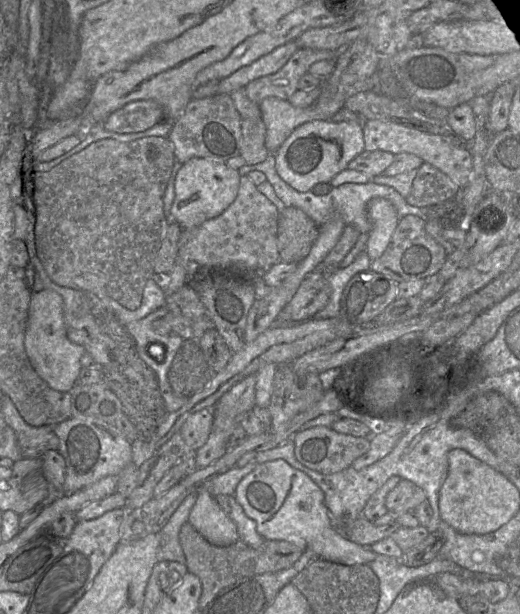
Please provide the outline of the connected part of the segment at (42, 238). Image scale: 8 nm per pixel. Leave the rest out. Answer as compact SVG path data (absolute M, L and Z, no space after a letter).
M150 136L133 142L119 142L112 138L96 141L47 172L31 175L31 194L36 200L36 208L32 210L37 216L35 227L35 243L37 254L50 278L61 286L81 290L86 294L94 294L100 300L115 300L129 310L137 309L142 302L142 294L146 282L154 274L154 262L166 235L169 225L164 210L164 195L175 163L175 147L167 137Z

